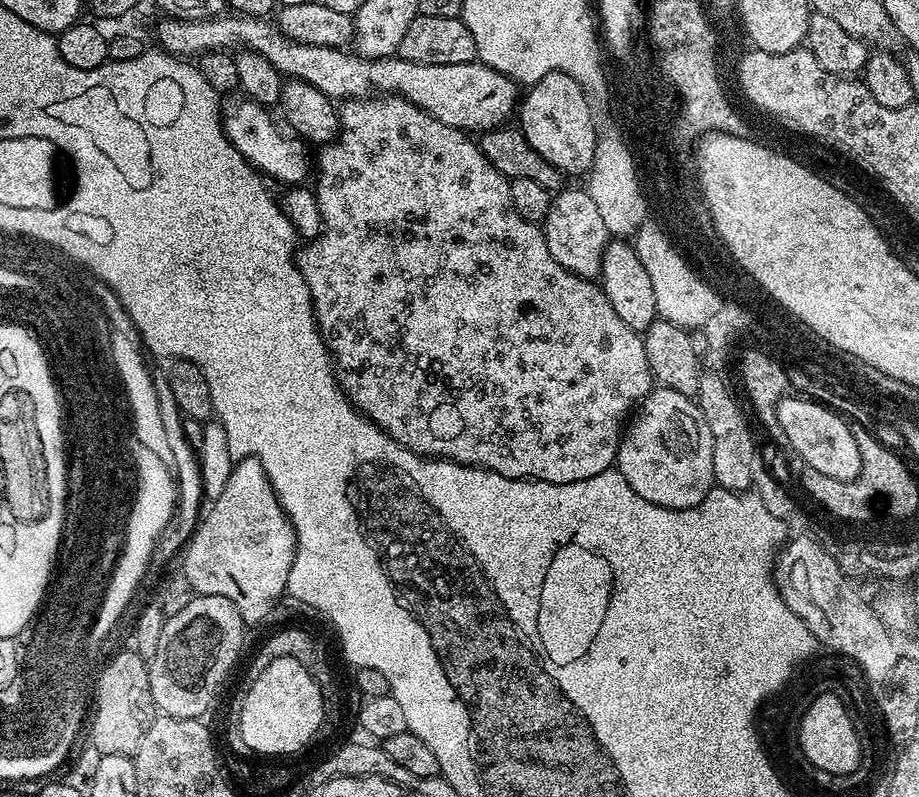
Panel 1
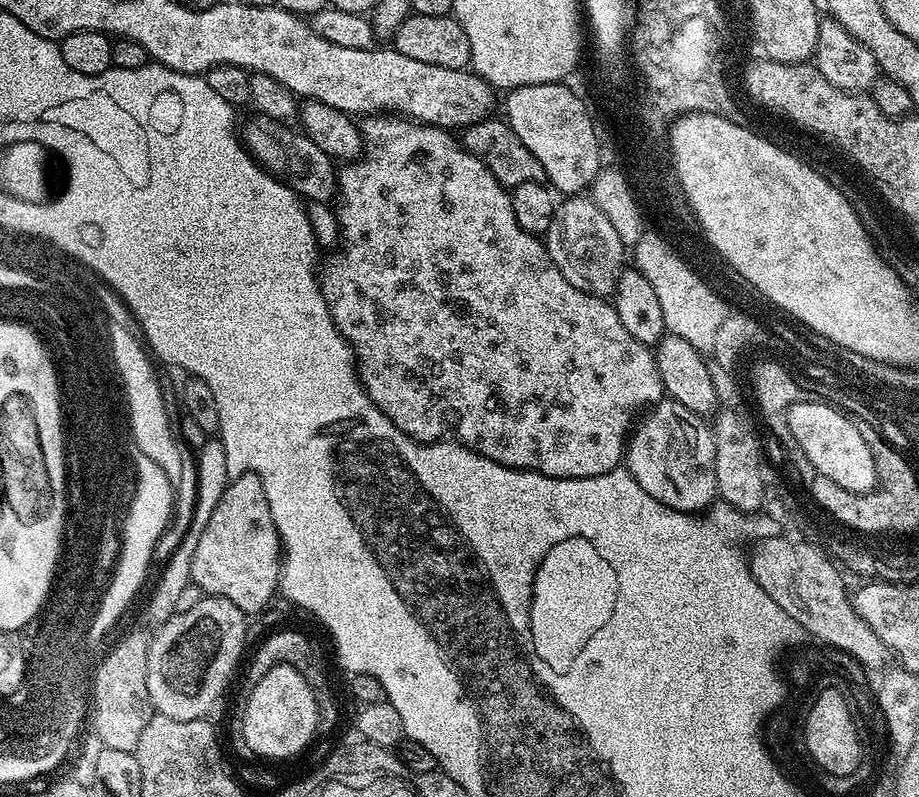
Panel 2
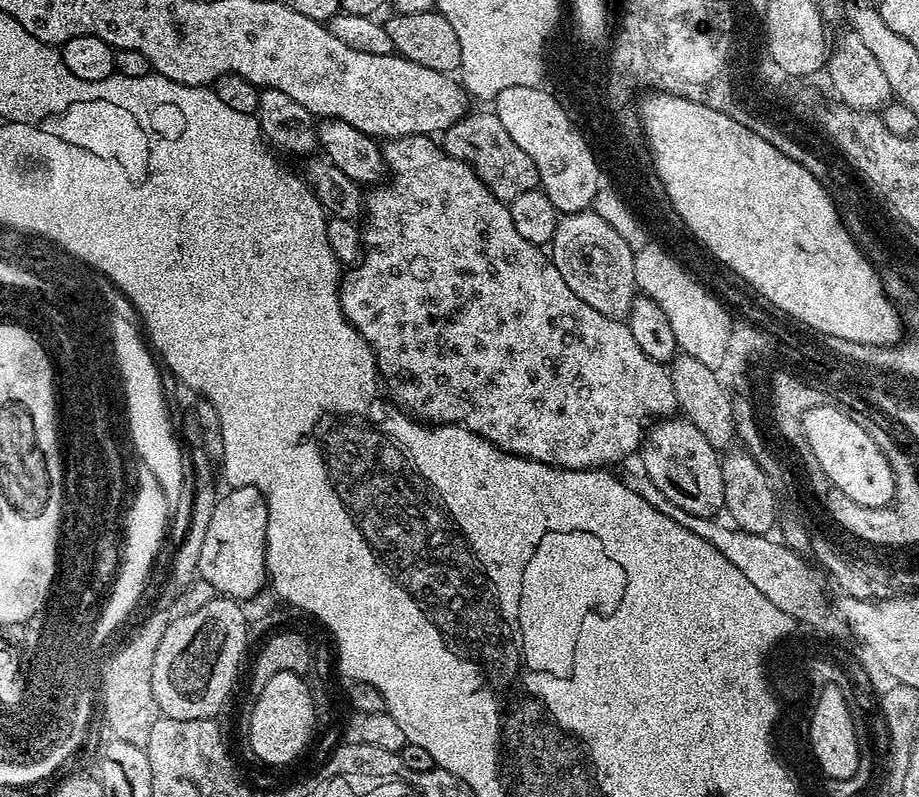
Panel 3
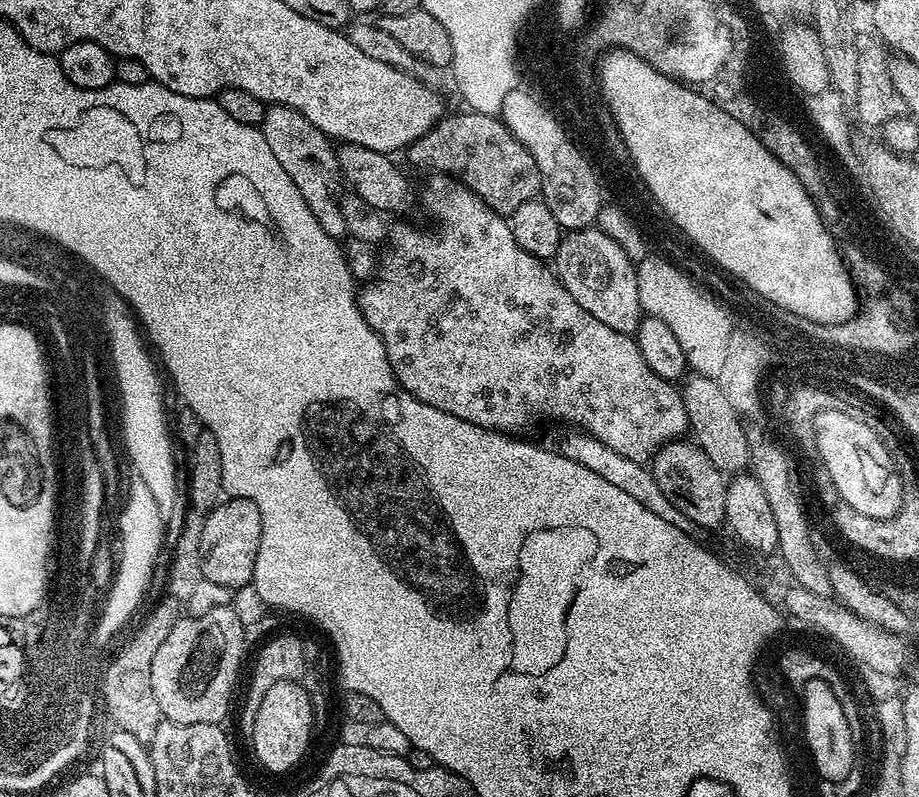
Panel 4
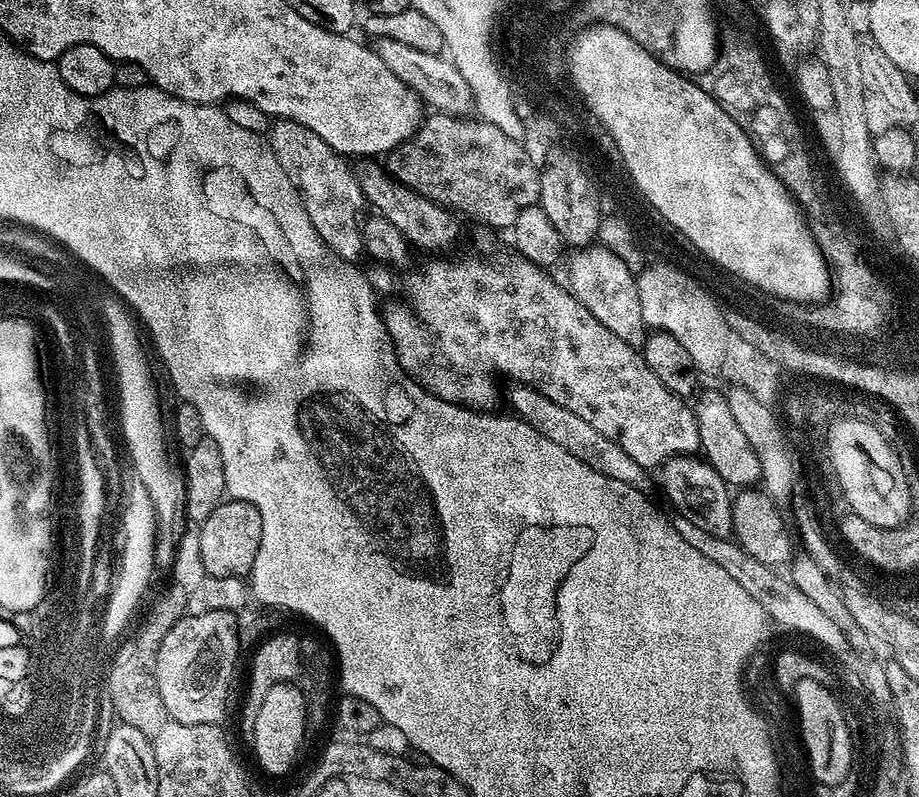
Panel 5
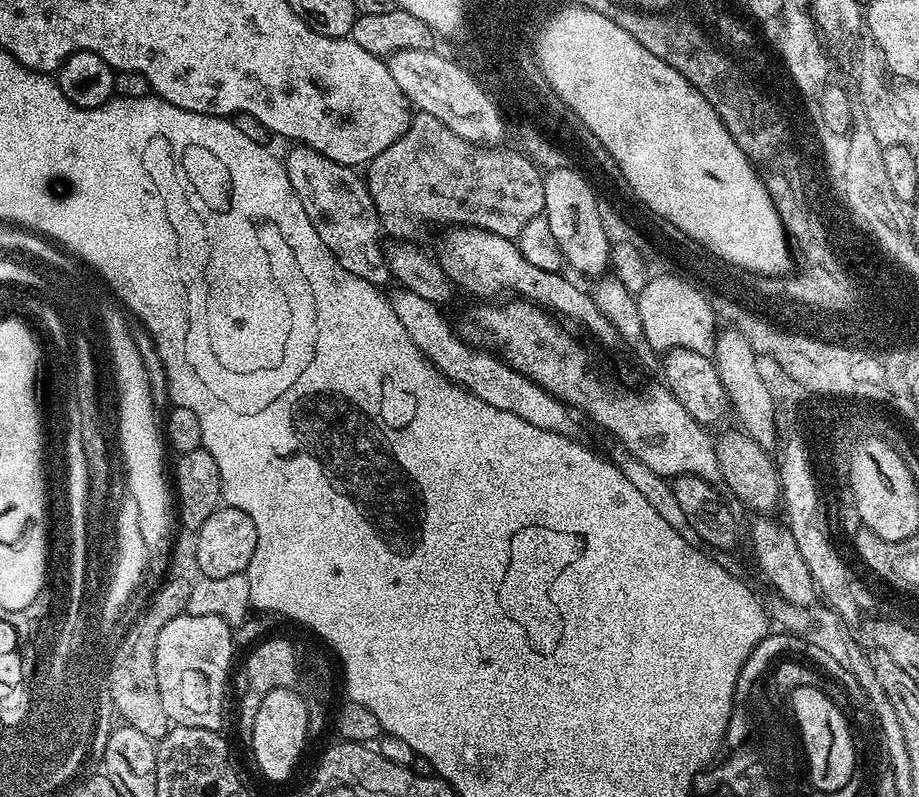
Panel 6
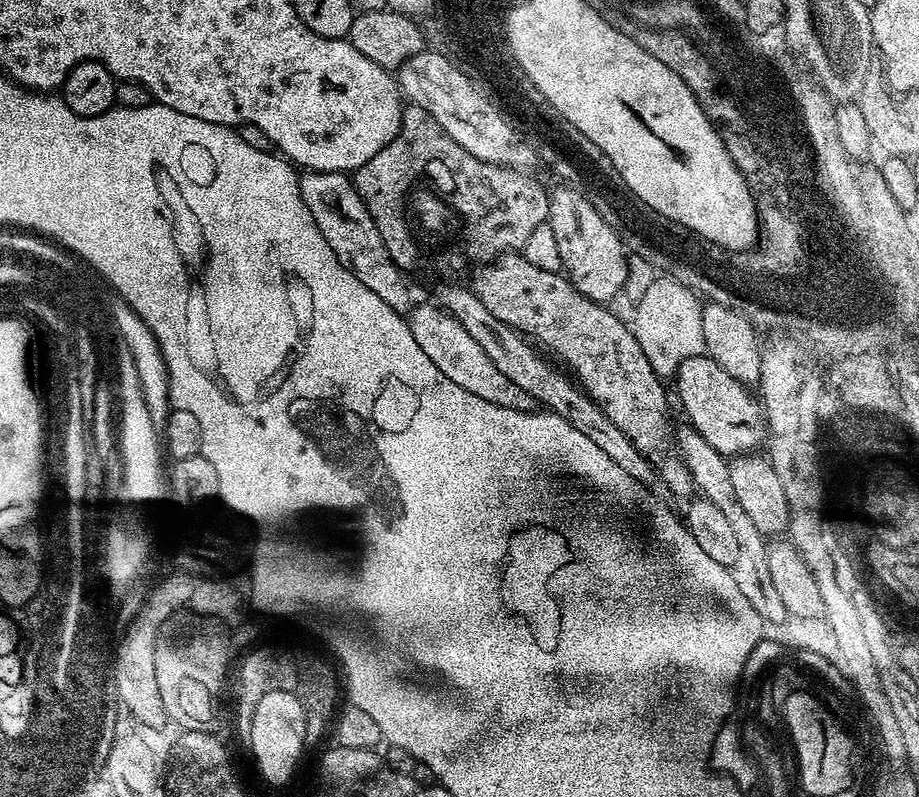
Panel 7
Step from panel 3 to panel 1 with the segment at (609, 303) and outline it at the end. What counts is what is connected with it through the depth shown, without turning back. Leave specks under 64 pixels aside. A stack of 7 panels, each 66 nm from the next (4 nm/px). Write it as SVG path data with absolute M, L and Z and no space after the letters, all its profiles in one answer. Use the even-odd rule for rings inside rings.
M566 188L557 191L550 210L542 222L547 249L564 269L584 279L597 279L601 270L602 254L609 242L606 224L599 215L598 206L590 198L587 189Z

